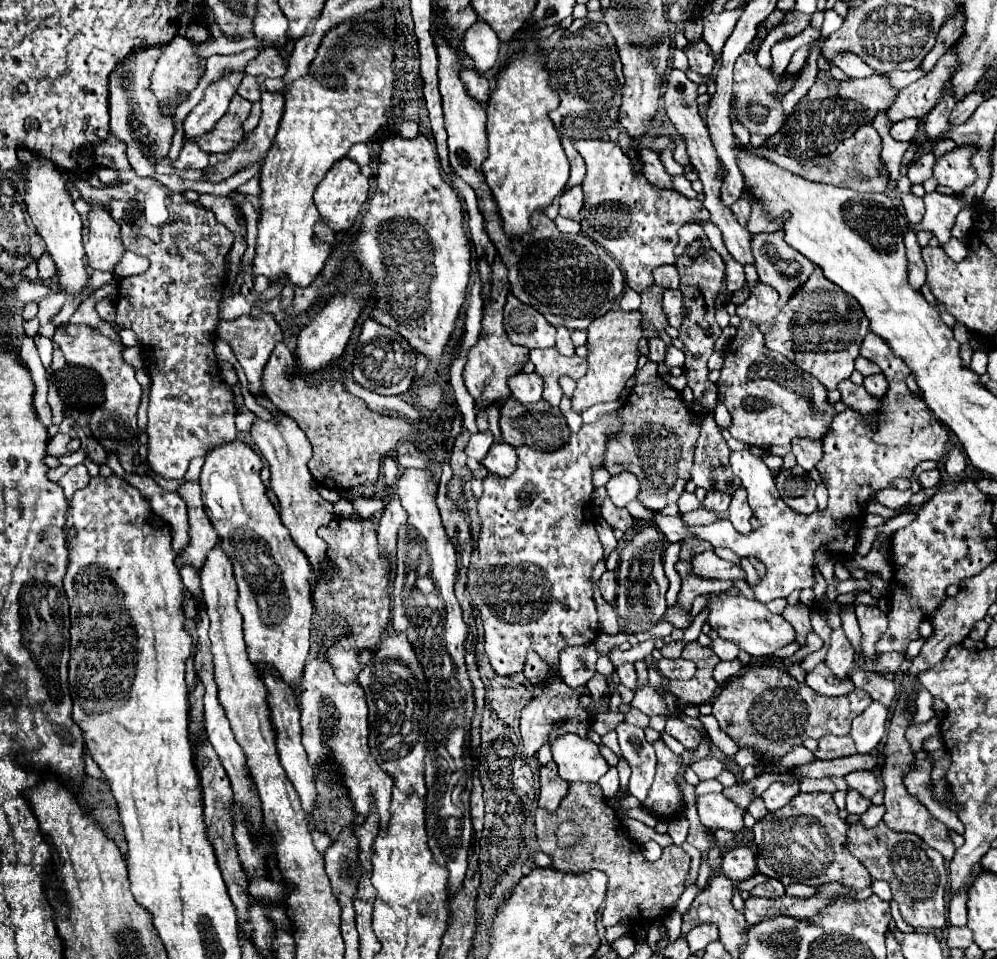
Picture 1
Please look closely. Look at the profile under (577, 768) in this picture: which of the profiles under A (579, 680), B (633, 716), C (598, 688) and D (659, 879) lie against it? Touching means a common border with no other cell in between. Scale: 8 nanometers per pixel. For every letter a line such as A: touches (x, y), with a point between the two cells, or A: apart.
A: apart
B: apart
C: apart
D: touches (584, 782)

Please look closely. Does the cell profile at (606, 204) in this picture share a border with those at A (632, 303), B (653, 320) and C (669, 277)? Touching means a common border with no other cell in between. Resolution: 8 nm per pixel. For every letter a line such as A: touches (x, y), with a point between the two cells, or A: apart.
A: touches (633, 289)
B: touches (646, 288)
C: touches (656, 268)

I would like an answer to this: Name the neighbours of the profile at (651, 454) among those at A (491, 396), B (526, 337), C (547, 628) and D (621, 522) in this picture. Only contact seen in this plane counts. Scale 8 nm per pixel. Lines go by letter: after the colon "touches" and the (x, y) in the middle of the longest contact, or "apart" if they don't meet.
A: apart
B: apart
C: touches (608, 433)
D: apart

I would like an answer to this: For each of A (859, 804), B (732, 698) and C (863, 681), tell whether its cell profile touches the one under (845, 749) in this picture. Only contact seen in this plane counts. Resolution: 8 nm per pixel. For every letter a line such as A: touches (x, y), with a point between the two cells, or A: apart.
A: apart
B: touches (833, 734)
C: apart

